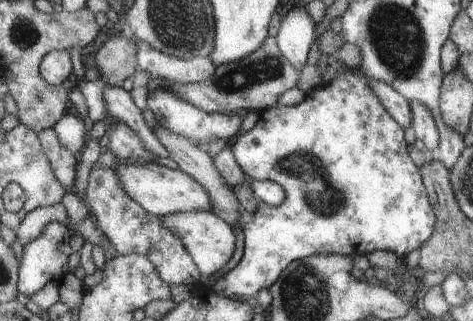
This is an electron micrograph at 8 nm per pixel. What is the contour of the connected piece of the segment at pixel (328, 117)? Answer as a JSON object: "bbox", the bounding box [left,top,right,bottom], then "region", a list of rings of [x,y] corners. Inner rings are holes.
{"bbox":[211,69,433,297],"region":[[[359,69],[348,71],[347,74],[340,75],[331,83],[323,84],[321,87],[314,89],[306,95],[306,98],[296,106],[279,105],[274,108],[263,110],[258,114],[259,118],[255,126],[250,131],[244,131],[236,140],[230,143],[239,167],[252,180],[260,182],[275,182],[279,184],[286,193],[286,199],[279,206],[272,206],[261,203],[257,207],[257,211],[252,215],[253,220],[242,226],[243,235],[245,235],[244,253],[233,270],[221,276],[215,284],[211,286],[211,291],[215,292],[219,297],[249,297],[255,295],[263,289],[268,289],[271,285],[277,283],[282,277],[282,273],[294,261],[303,259],[307,256],[315,254],[341,254],[344,256],[366,256],[375,250],[385,250],[396,253],[400,258],[406,257],[417,249],[433,235],[433,204],[428,198],[425,184],[420,174],[420,169],[411,161],[409,153],[407,153],[407,143],[403,137],[403,126],[391,113],[387,111],[385,106],[375,95],[371,89],[370,82],[366,80],[367,75],[361,73]]]}

